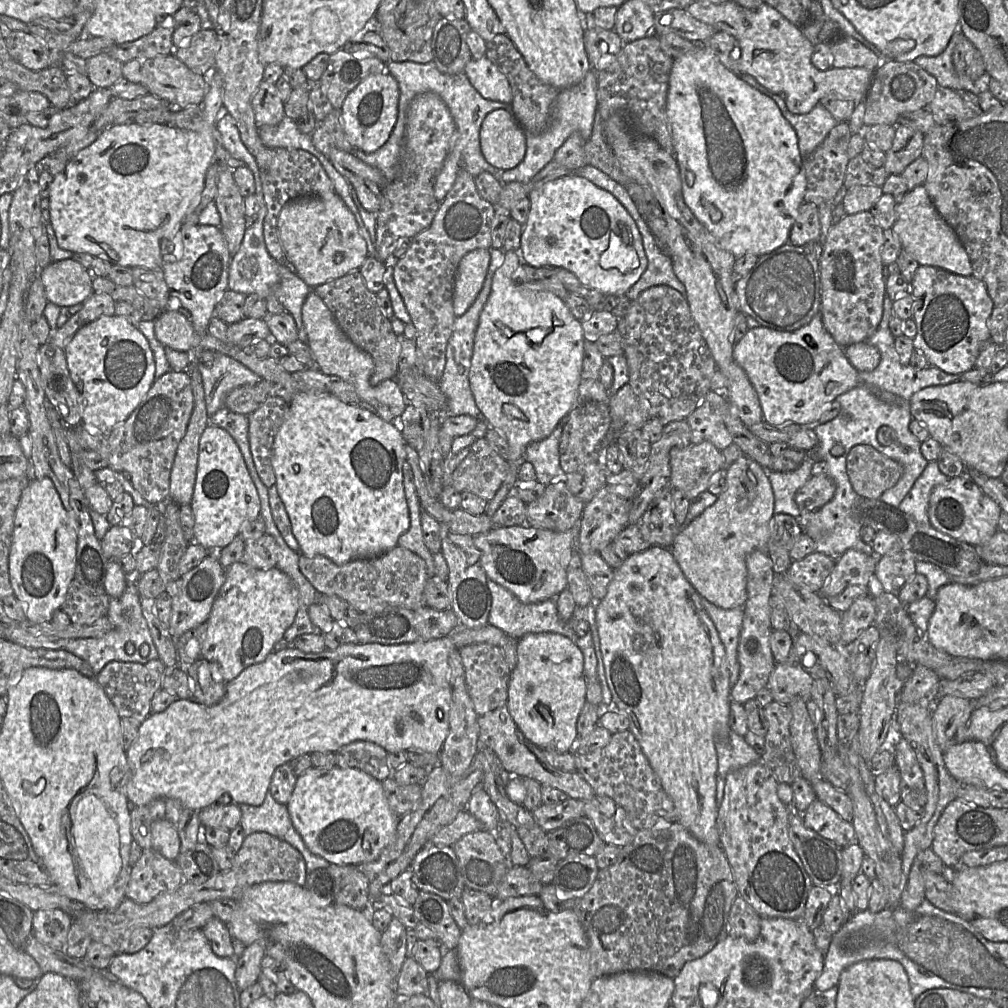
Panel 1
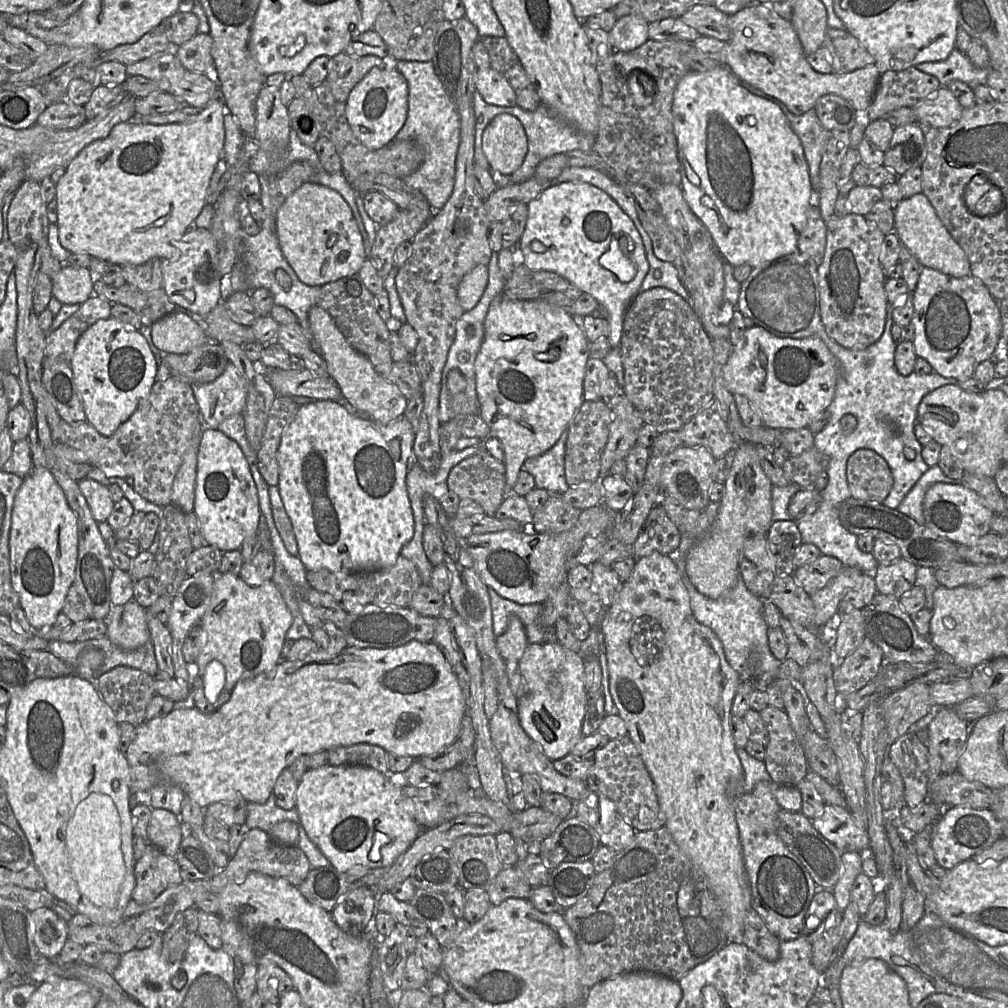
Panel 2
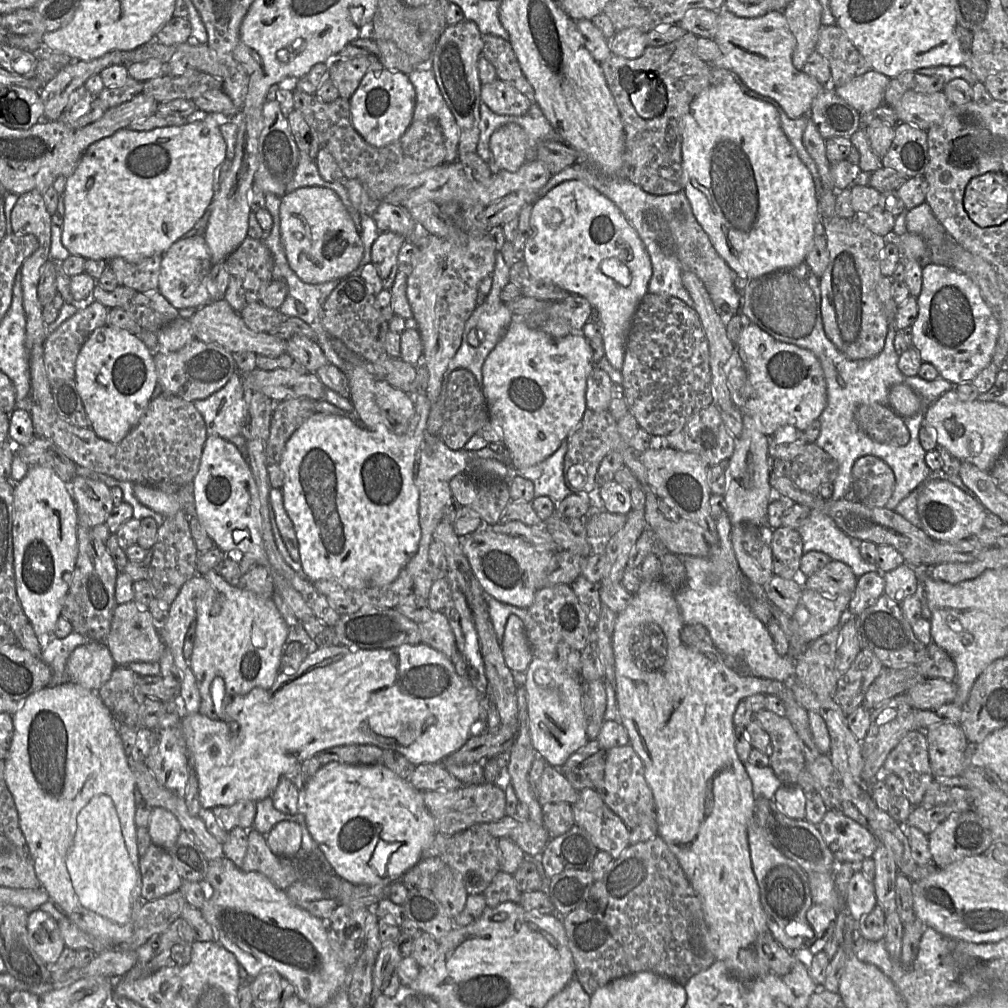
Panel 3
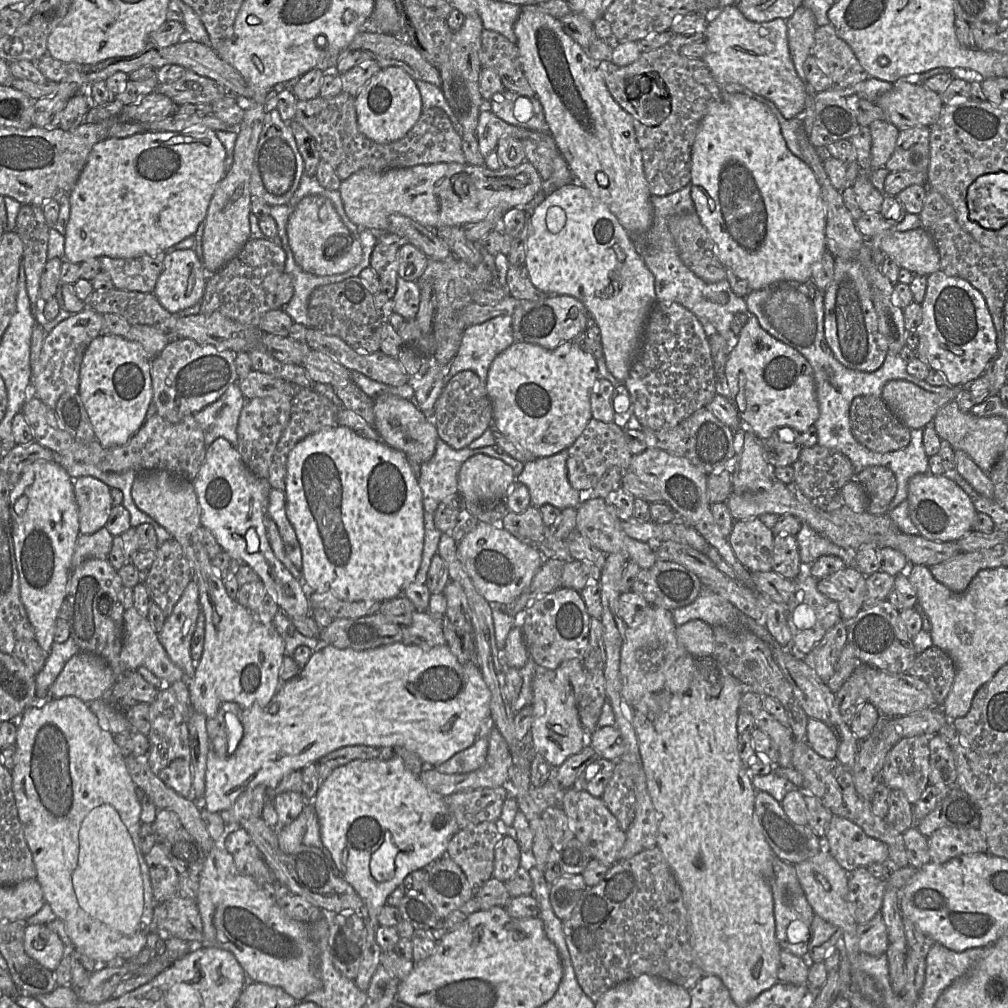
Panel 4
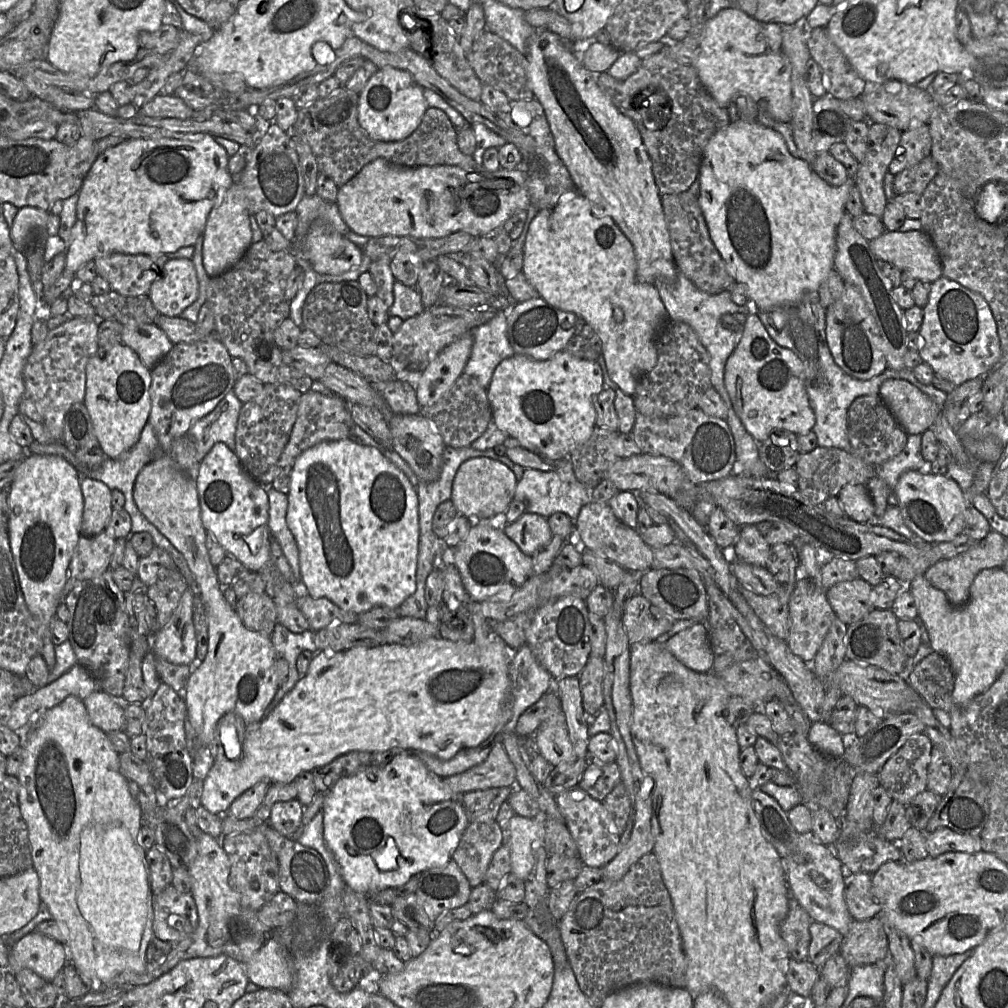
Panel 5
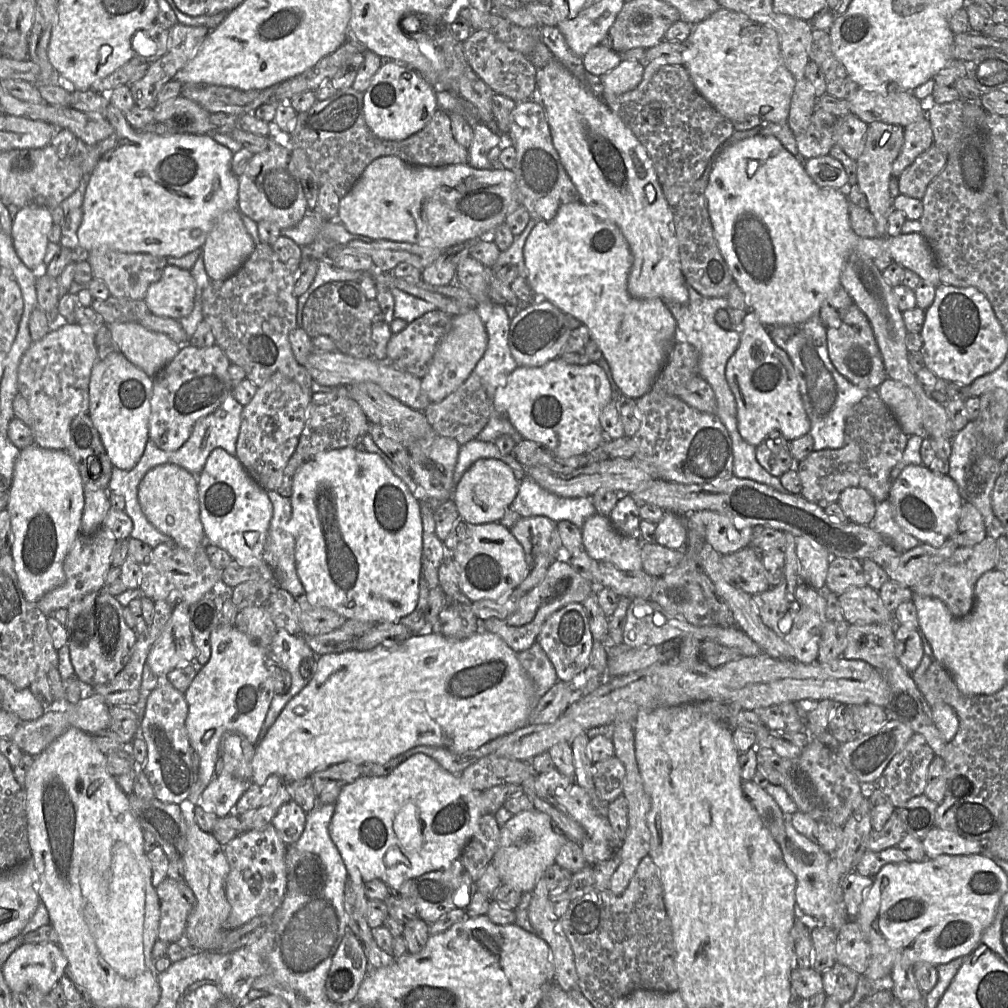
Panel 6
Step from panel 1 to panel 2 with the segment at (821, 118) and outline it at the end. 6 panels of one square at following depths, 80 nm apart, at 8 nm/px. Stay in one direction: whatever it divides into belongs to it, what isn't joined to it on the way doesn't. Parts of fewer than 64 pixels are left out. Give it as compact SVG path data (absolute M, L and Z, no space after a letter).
M740 78L738 82L750 93L765 98L781 108L782 112L788 119L792 130L801 141L804 156L809 167L811 188L817 189L820 194L819 166L822 154L826 148L827 140L829 136L831 136L831 131L825 129L820 124L815 109L810 109L802 115L794 115L788 110L783 102L774 96L766 94L762 90L744 81L742 78Z

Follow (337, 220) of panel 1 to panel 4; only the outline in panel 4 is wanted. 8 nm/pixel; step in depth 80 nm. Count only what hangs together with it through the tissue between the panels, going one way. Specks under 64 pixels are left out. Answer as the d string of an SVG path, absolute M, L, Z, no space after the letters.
M308 195L294 207L287 223L288 243L297 264L307 273L330 276L347 272L362 259L362 247L358 233L352 233L344 225L331 201L320 195Z

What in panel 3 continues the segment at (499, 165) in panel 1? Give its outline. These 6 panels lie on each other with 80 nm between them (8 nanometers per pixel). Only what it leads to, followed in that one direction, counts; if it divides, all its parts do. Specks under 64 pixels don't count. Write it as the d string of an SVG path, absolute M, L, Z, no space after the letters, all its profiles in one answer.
M507 123L490 138L492 159L504 170L515 172L526 161L527 135L516 123Z

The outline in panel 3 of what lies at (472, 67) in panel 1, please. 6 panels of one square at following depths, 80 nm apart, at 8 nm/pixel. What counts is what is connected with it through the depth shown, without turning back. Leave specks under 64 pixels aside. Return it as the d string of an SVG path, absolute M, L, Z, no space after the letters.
M499 78L481 86L481 99L499 115L521 116L532 105L522 93Z

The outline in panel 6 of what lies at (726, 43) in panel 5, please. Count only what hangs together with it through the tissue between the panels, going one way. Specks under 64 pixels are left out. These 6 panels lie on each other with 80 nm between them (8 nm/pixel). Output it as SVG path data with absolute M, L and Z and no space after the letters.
M720 8L706 19L699 23L692 25L692 31L687 41L688 61L685 66L690 78L698 90L698 92L724 117L728 118L732 123L742 122L752 115L759 116L762 121L785 123L787 122L792 95L795 87L795 80L790 70L786 67L784 59L780 50L780 43L775 30L769 26L757 23L747 17L745 14L737 13L735 11Z

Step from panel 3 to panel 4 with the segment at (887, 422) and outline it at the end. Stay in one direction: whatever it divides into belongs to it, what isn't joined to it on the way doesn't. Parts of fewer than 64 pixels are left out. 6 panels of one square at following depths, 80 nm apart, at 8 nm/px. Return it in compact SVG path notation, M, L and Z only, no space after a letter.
M855 397L849 417L854 438L873 452L893 452L910 443L910 429L896 417L881 397Z

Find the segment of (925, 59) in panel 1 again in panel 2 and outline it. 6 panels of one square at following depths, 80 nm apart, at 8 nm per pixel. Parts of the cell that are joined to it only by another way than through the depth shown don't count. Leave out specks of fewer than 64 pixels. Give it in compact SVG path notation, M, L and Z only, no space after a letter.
M956 47L946 60L924 62L916 66L920 71L935 76L941 87L947 87L953 80L966 83L972 89L978 85L986 85L990 67L977 68L969 60L966 53Z

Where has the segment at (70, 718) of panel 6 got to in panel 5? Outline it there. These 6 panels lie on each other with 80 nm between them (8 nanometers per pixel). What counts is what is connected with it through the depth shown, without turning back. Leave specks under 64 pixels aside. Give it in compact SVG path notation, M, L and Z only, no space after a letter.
M103 690L91 693L83 700L90 722L104 731L124 731L125 715L123 700L115 700Z

